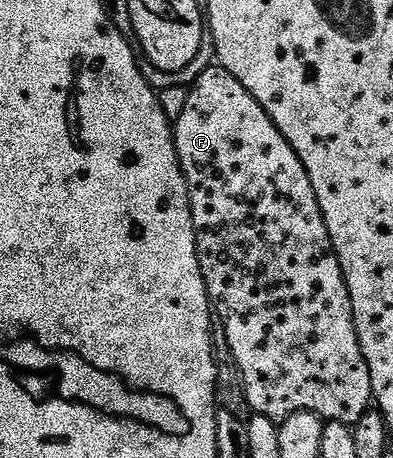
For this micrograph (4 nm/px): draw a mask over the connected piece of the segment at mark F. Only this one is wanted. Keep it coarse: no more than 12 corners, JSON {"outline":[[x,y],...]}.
{"outline":[[226,68],[173,143],[250,409],[373,404],[315,186]]}

